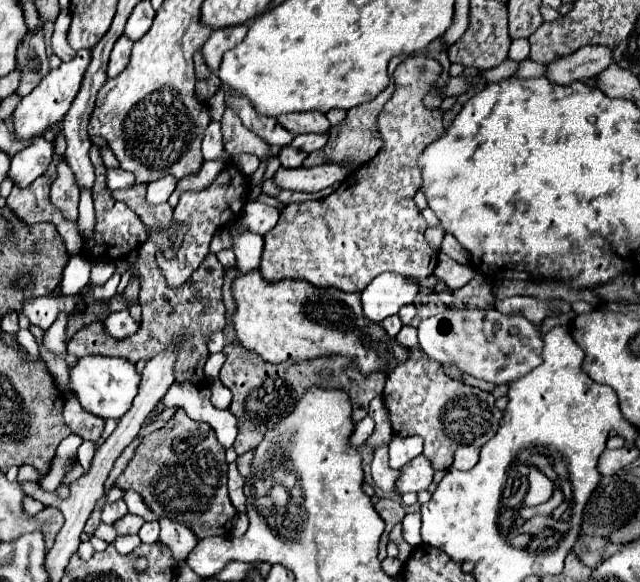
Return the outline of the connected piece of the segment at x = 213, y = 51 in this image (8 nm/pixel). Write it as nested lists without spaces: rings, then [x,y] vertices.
[[[237,25],[237,27],[223,27],[211,33],[211,37],[207,39],[207,43],[203,45],[201,53],[205,57],[205,63],[209,65],[211,71],[217,71],[219,63],[221,63],[221,55],[229,49],[233,49],[237,43],[241,43],[241,39],[245,39],[247,35],[247,25]]]

